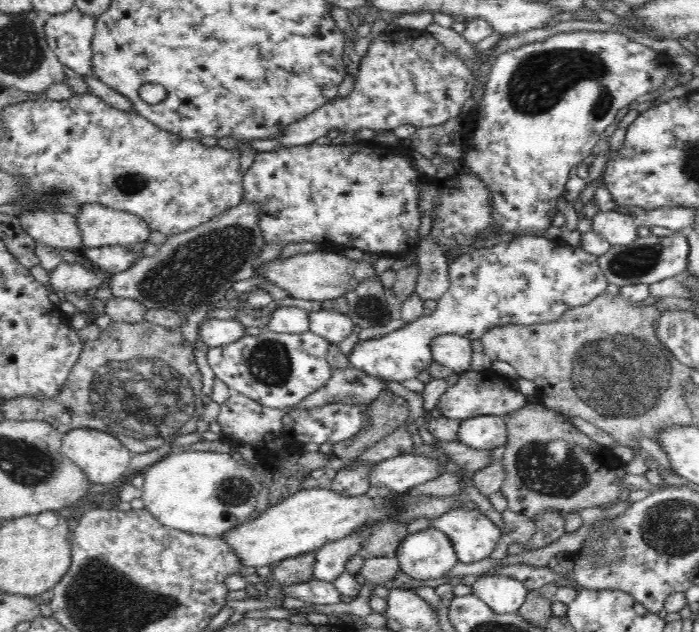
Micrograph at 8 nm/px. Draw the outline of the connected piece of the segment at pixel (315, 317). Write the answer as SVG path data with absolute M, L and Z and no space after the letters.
M321 309L310 312L309 319L309 330L325 338L332 345L348 338L355 326L348 314L345 315L338 311Z

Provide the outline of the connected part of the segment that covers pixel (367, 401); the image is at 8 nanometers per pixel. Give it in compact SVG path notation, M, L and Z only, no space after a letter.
M354 366L334 369L324 388L309 394L303 401L294 405L293 409L314 408L338 401L370 406L371 402L385 390L386 387L380 378L370 376Z

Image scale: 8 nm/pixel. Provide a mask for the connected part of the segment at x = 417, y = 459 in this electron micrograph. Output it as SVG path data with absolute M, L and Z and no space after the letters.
M411 452L375 463L369 474L371 486L389 488L392 493L403 493L413 486L439 477L444 464L427 456L416 456Z

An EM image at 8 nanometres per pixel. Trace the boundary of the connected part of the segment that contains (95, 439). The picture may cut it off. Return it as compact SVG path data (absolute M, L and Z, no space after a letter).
M94 429L70 430L61 440L61 451L87 474L89 482L96 484L110 484L122 479L133 459L131 450L128 450L120 439Z

